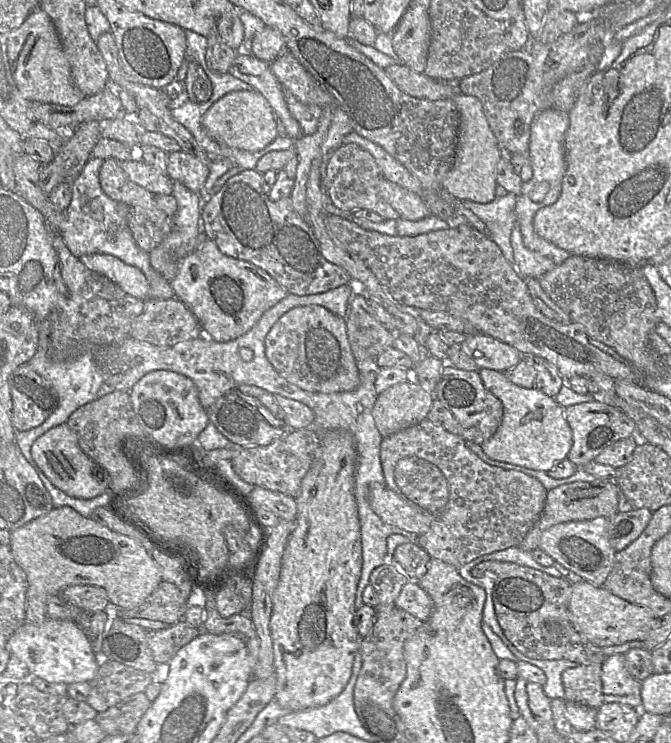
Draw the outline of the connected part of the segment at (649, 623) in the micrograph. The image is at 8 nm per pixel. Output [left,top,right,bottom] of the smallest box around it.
[568,581,654,647]

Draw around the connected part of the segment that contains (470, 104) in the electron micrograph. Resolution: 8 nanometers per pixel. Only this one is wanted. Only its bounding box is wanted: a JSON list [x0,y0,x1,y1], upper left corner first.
[442,92,504,203]

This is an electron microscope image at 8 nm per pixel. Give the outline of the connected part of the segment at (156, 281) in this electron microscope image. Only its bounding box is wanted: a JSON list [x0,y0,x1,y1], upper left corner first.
[58,158,175,299]

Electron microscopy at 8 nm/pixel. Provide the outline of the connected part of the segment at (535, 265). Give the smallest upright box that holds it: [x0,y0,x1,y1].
[511,221,556,279]

